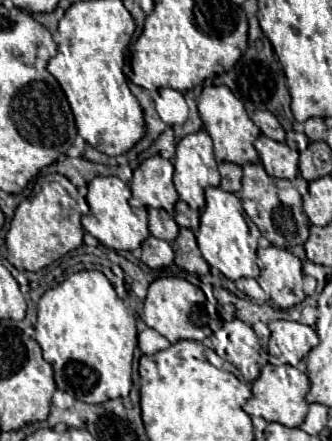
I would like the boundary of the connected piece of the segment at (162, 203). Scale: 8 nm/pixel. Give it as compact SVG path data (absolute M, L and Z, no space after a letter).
M161 155L145 159L135 171L128 185L131 189L129 204L132 207L165 209L173 215L177 191L173 187L173 165Z

